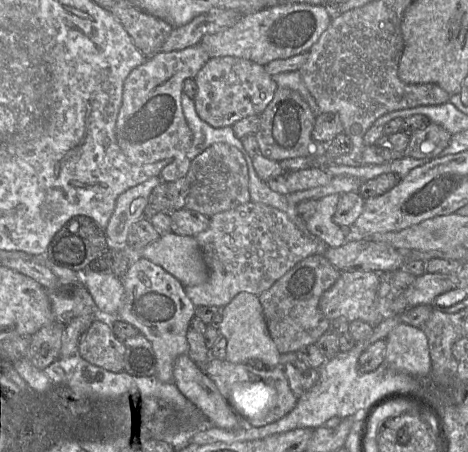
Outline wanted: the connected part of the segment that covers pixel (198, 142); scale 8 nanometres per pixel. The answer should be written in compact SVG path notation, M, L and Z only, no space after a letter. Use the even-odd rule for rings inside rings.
M184 92L181 96L181 105L193 134L192 143L187 152L190 160L214 143L227 143L237 148L242 154L246 153L241 139L235 136L232 126L215 128L203 121L196 112L194 100Z

